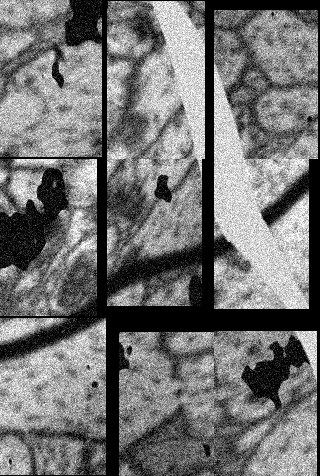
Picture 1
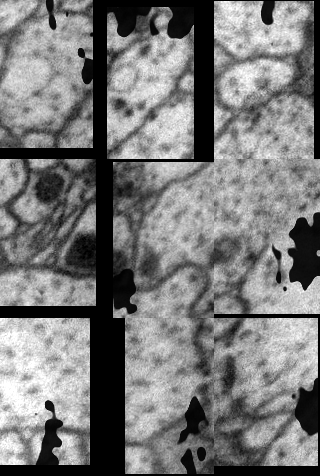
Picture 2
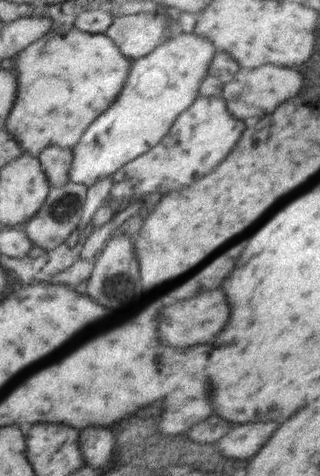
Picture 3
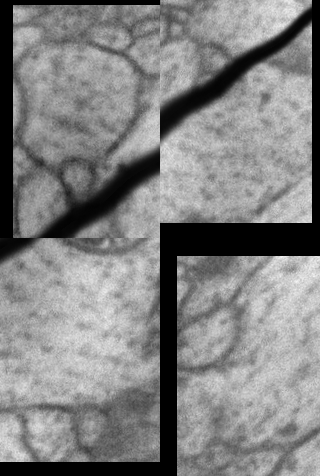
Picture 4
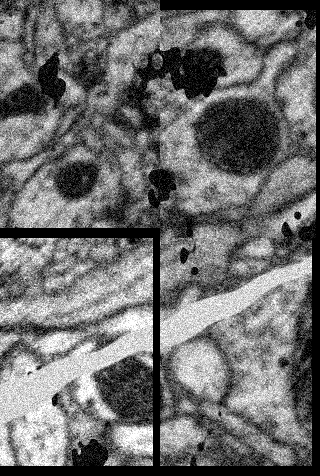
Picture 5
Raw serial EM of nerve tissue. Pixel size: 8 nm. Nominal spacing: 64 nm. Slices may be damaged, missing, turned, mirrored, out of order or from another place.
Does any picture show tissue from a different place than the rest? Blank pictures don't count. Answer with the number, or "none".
5

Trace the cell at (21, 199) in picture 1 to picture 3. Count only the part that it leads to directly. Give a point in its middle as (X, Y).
(55, 163)

